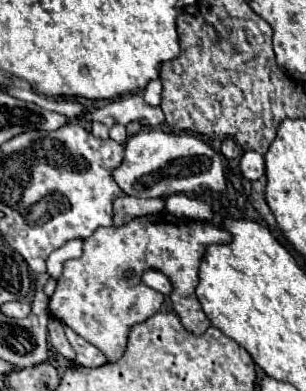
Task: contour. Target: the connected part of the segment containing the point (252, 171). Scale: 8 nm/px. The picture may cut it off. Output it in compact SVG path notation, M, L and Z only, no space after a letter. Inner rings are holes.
M247 151L247 153L241 157L239 167L241 167L241 173L243 173L245 179L257 181L257 179L263 177L263 173L265 173L265 159L263 159L263 155L259 155L259 153L255 153L255 151Z

